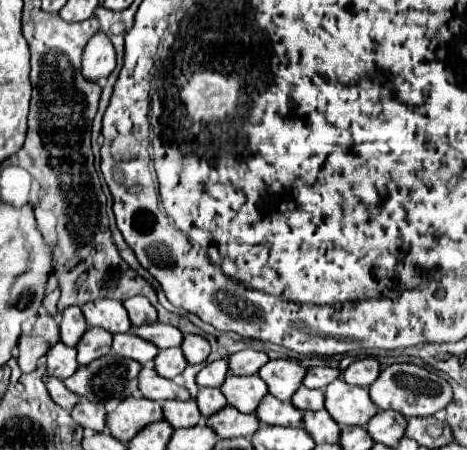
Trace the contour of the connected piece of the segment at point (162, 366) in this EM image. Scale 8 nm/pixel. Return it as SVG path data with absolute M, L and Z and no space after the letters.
M176 347L176 349L162 349L156 355L156 359L154 359L154 367L156 367L158 375L162 375L166 379L174 379L176 375L180 375L186 365L188 363L186 363L180 347Z

